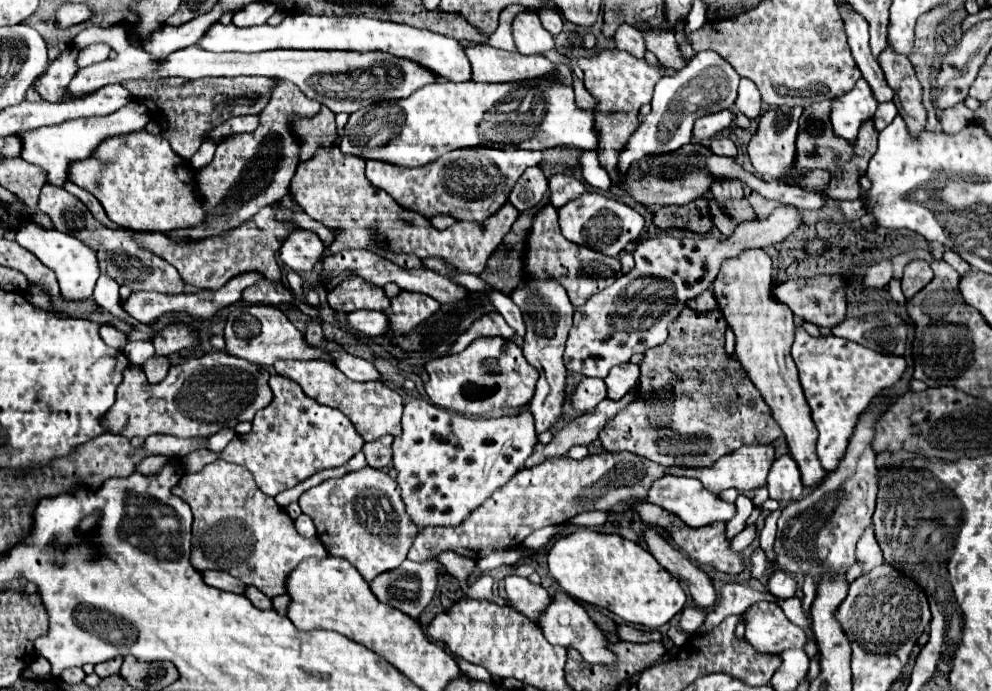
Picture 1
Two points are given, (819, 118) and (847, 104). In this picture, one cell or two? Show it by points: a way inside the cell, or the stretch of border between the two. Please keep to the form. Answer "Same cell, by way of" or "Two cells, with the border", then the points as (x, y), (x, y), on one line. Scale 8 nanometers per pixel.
Two cells, with the border (833, 100), (830, 113), (833, 130), (835, 134), (849, 140), (849, 142), (853, 143), (856, 140), (859, 128), (864, 121), (873, 119)

